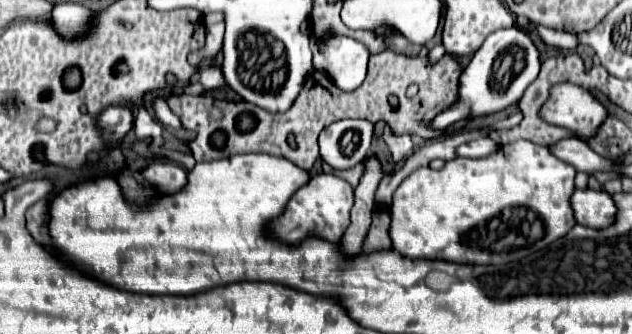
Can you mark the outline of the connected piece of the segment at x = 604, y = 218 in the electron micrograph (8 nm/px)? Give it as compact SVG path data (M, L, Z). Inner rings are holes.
M576 190L572 194L572 208L578 224L596 230L612 226L616 218L616 204L612 196L604 190Z

